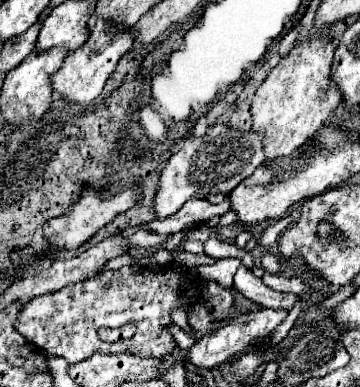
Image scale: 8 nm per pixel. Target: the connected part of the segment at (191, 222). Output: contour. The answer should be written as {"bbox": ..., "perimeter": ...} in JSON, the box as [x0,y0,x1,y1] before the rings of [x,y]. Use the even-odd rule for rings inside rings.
{"bbox":[148,200,224,234],"perimeter":[[[188,200],[174,216],[166,218],[164,222],[154,220],[148,224],[148,230],[158,232],[158,234],[174,234],[180,230],[192,230],[198,224],[204,224],[212,216],[222,216],[224,202],[222,204],[212,204],[208,200]]]}

